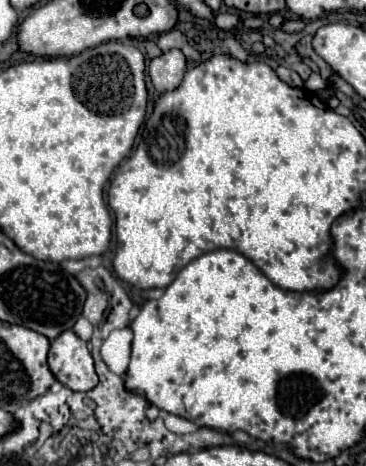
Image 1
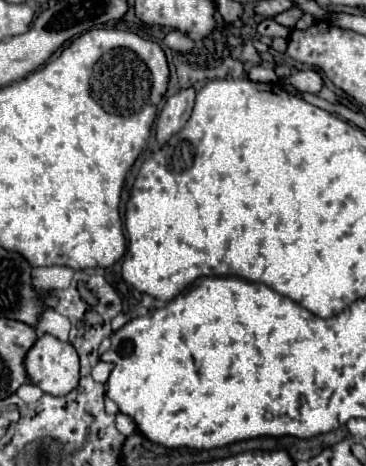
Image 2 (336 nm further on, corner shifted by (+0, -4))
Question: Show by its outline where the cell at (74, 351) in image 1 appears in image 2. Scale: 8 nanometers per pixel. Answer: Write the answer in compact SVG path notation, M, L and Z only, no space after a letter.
M44 334L26 354L26 372L30 382L46 394L66 396L78 386L80 360L70 342Z

